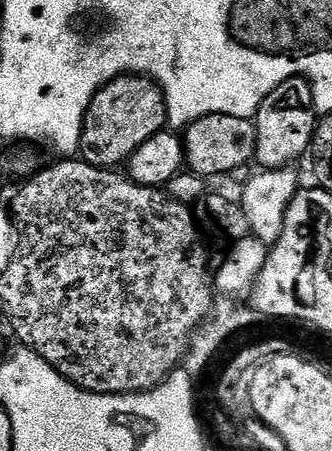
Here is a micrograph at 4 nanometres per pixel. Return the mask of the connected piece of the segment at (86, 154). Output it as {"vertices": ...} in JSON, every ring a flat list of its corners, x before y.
{"vertices":[[120,76,98,90,86,110,78,149,79,159,95,168,119,169,127,165,138,146,150,142,150,138,165,131,167,124,168,111,159,85,140,76]]}

